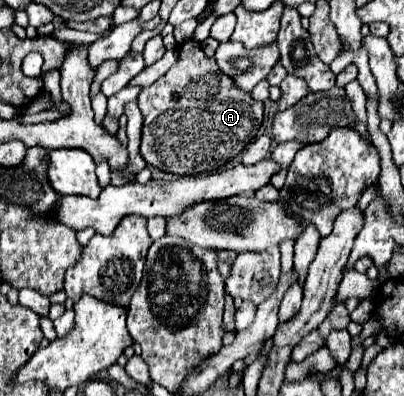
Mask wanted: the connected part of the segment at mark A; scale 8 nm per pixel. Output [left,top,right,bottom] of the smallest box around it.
[137,40,263,176]

